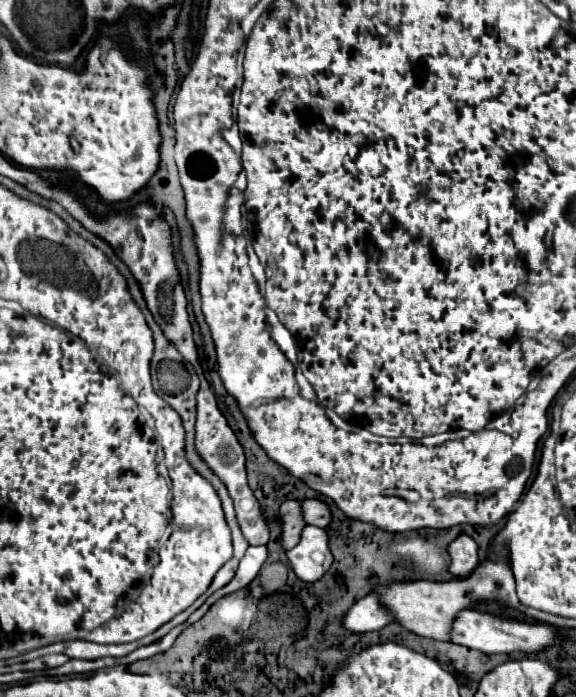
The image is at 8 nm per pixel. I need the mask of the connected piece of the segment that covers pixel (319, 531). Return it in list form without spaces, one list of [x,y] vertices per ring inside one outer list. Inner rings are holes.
[[[307,526],[301,534],[301,542],[287,552],[287,558],[301,580],[317,582],[333,564],[331,550],[327,546],[327,532],[323,528]]]

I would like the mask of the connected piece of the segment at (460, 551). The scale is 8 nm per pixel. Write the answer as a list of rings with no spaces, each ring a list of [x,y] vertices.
[[[460,535],[448,544],[447,552],[451,556],[451,574],[465,578],[478,564],[478,545],[468,535]]]

